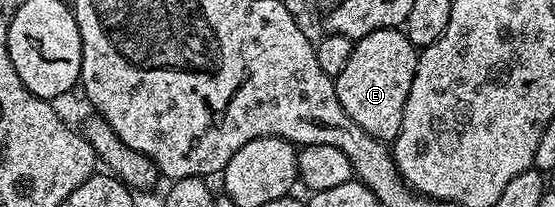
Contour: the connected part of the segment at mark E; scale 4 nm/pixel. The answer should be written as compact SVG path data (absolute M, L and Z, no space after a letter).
M400 29L370 31L370 35L353 44L350 60L334 80L338 103L342 103L346 115L350 115L362 131L385 143L396 140L402 127L406 95L410 95L410 83L414 83L417 56L417 46L412 45Z

